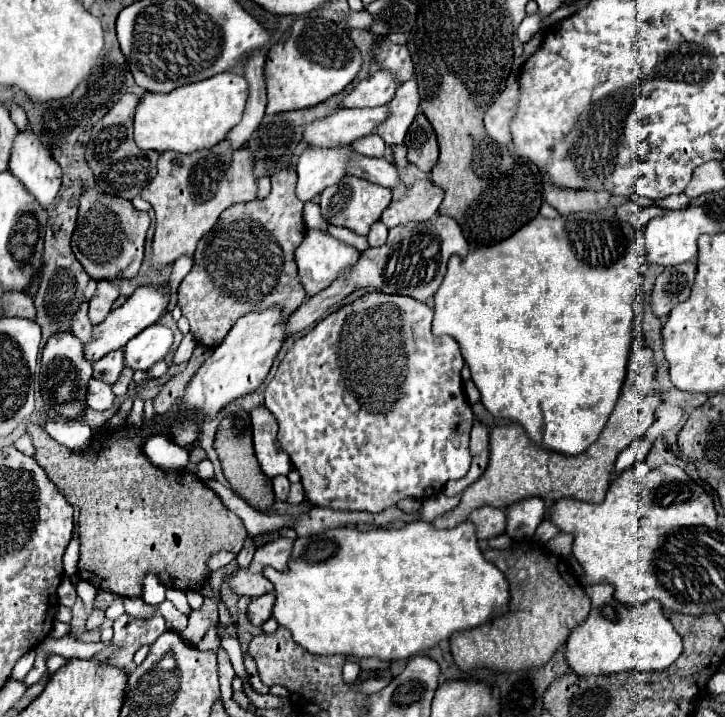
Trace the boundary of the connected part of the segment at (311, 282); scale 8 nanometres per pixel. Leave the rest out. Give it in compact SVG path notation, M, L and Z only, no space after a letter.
M308 230L304 242L298 246L296 250L296 264L298 264L298 278L300 284L306 290L306 296L314 296L320 290L328 288L340 274L344 268L352 268L358 262L358 250L352 246L346 246L342 242L338 242L336 238L332 238L330 234L318 232L318 230Z

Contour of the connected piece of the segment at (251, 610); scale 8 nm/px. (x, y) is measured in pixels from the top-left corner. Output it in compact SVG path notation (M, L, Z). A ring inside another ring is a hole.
M264 594L260 598L254 598L248 606L248 618L254 626L262 626L270 616L272 616L272 606L274 606L274 594Z

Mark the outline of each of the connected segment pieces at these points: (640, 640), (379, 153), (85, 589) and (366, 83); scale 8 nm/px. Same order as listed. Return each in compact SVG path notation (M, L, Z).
M588 586L586 594L592 598L592 610L586 622L576 626L566 642L566 660L576 674L602 676L626 670L666 670L678 660L682 638L656 600L630 608L612 598L610 586Z
M372 134L370 138L362 138L362 140L356 140L354 148L364 154L364 156L370 156L370 158L384 158L384 150L386 150L386 144L384 140L378 136L378 134Z
M80 580L78 586L76 586L76 592L78 592L78 596L82 598L86 610L92 612L92 608L94 608L94 598L96 598L96 586L92 586L92 584Z
M376 70L344 98L340 104L342 108L372 108L372 106L384 106L388 104L398 90L398 80L394 72Z

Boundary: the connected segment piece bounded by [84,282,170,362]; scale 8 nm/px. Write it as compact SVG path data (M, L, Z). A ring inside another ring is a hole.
M164 282L164 284L142 284L142 286L136 288L136 292L126 300L124 306L112 310L112 312L108 314L108 318L94 328L92 342L90 342L90 344L84 344L84 354L86 354L86 358L92 360L92 362L96 362L96 360L100 360L102 356L106 356L108 352L118 350L118 348L124 348L124 346L128 344L128 340L132 340L138 332L142 332L144 328L156 324L156 322L160 320L160 316L166 314L168 304L170 304L170 282Z

